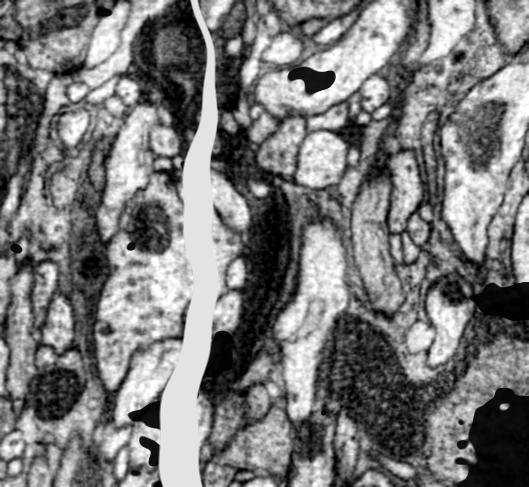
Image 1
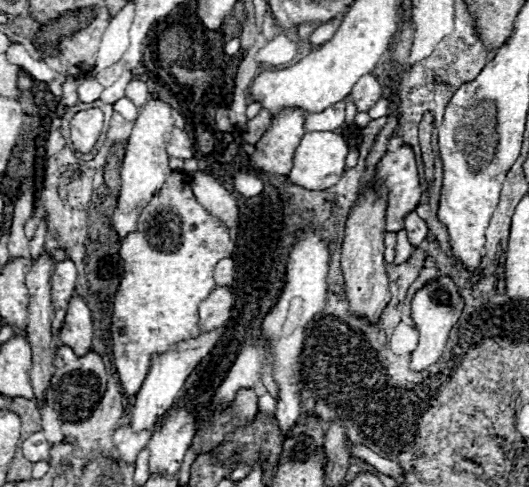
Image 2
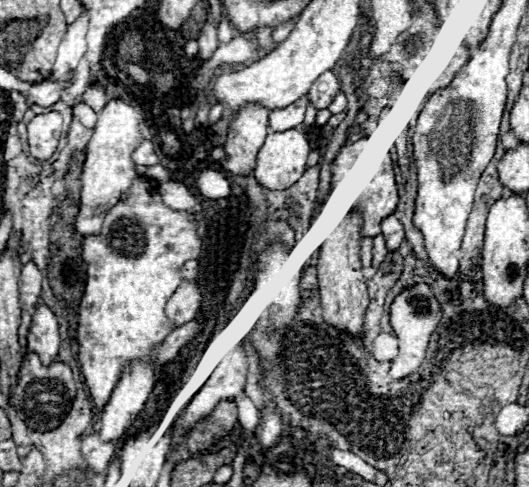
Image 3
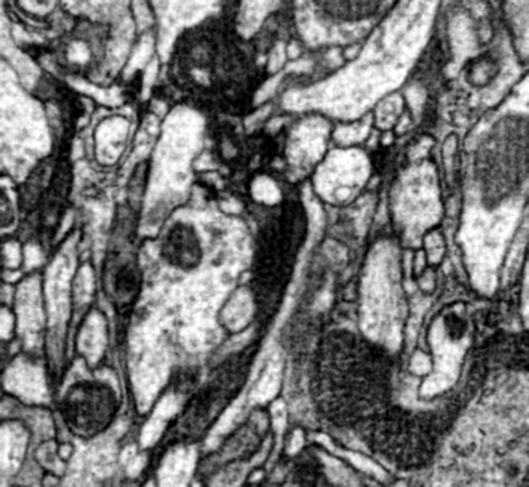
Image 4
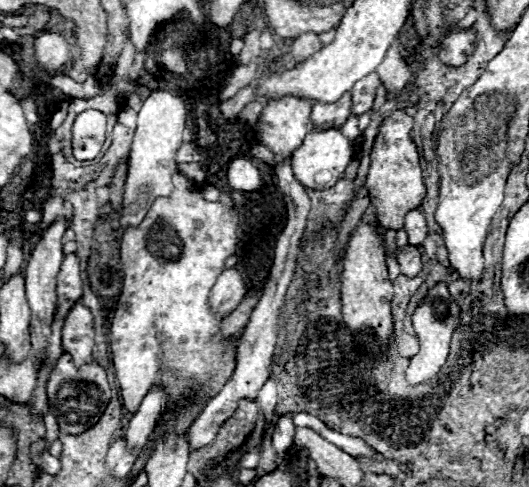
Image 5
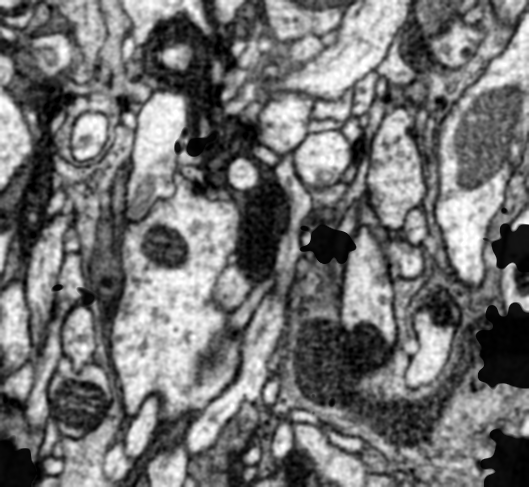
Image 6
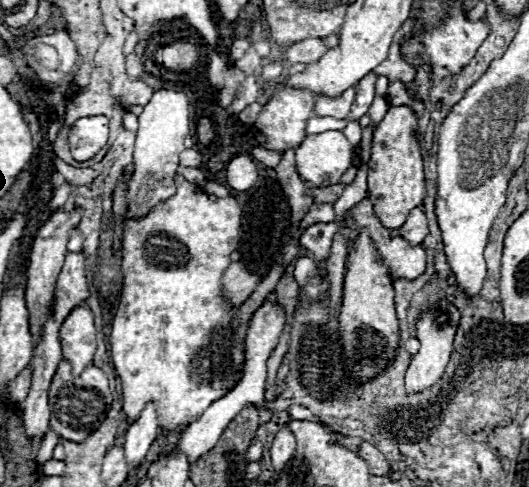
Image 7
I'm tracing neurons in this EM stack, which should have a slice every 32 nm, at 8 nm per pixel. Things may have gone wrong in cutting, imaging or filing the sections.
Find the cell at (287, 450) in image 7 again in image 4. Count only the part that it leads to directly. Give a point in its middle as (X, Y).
(297, 439)

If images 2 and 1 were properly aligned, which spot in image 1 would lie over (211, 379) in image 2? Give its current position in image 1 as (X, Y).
(225, 378)

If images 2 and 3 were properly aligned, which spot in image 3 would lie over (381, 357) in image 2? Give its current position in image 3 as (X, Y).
(362, 363)

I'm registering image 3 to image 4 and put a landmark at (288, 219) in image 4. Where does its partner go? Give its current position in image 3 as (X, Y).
(234, 208)

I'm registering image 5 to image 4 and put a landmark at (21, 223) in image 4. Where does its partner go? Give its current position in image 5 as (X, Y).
(2, 220)

